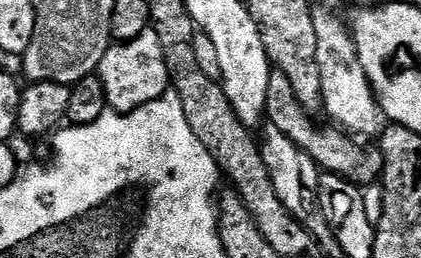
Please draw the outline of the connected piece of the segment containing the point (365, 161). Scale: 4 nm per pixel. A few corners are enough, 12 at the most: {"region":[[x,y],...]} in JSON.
{"region":[[270,73],[265,115],[324,172],[360,187],[383,155],[336,126],[315,125],[289,79]]}

